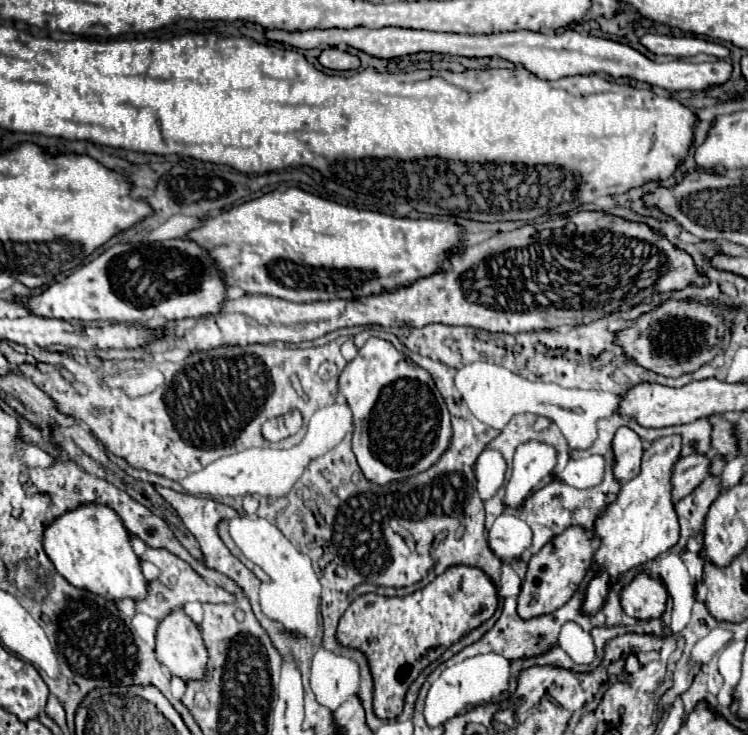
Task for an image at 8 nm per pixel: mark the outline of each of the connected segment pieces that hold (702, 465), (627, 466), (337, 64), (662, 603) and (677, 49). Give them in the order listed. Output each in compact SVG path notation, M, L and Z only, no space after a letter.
M701 454L681 458L671 474L671 502L677 504L707 476L709 458Z
M619 428L613 438L613 476L615 480L631 480L639 474L643 448L641 438L631 428Z
M325 48L319 56L319 64L329 70L357 70L359 58L337 48Z
M639 574L627 588L621 592L621 604L629 618L633 620L651 620L661 618L667 608L667 588L663 582L647 574Z
M648 32L641 38L641 44L657 56L663 54L663 56L687 58L703 52L703 54L713 54L717 58L727 58L729 54L729 50L723 44L717 44L705 38L695 38L695 36L677 38L677 36L661 36L661 34Z

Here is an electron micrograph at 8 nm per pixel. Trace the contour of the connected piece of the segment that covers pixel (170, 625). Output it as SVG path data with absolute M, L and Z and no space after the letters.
M175 610L165 620L161 620L157 628L157 660L169 670L171 676L181 678L183 682L203 680L207 668L207 648L203 644L199 628L183 610Z

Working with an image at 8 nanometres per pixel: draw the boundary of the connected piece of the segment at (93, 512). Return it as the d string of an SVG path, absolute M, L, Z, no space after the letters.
M87 504L53 520L45 528L45 552L55 570L75 588L95 592L111 602L131 598L147 598L147 580L141 572L141 562L131 548L131 536L121 518L107 506Z

